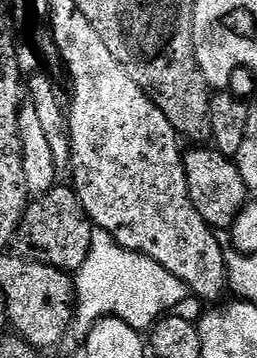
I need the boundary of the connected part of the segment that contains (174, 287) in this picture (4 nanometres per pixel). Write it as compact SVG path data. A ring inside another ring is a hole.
M94 229L89 258L75 274L75 313L71 326L81 340L101 318L118 318L145 332L158 318L172 312L186 295L186 286L162 264L121 247L105 230Z

